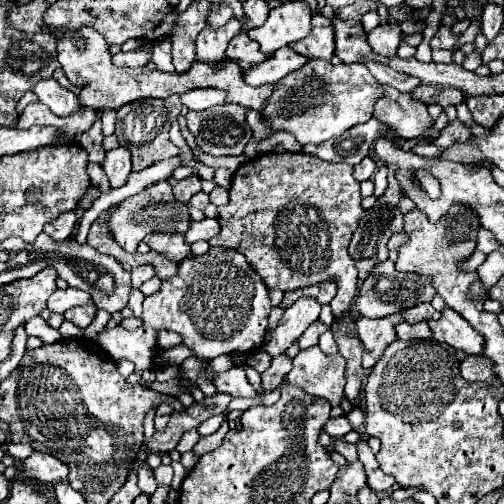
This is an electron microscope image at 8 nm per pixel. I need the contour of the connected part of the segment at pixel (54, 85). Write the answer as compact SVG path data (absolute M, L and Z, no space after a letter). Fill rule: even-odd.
M54 78L40 80L32 92L40 98L42 104L46 104L56 116L72 116L74 112L80 110L78 96L66 88L62 88Z

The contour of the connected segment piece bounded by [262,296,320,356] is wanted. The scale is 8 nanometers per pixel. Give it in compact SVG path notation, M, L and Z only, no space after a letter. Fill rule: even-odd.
M302 296L302 300L296 300L290 308L286 308L284 316L280 318L274 332L268 334L262 348L270 356L286 352L288 346L294 340L298 340L312 322L318 320L318 314L320 314L320 304L316 302L316 298Z

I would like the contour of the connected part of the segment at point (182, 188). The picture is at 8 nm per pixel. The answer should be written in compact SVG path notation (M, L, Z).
M192 174L184 180L180 180L180 184L174 188L174 196L180 202L190 202L190 198L200 190L202 190L202 180L196 174Z

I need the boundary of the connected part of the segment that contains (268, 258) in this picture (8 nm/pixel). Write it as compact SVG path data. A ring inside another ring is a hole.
M306 152L298 154L260 154L238 168L230 186L230 204L218 208L220 234L210 238L210 246L232 248L246 256L248 264L262 276L262 282L268 290L280 288L282 292L290 292L302 286L318 284L328 278L338 278L338 294L332 300L332 312L340 318L350 310L352 300L356 298L358 276L354 268L354 260L350 260L346 246L358 228L364 210L360 206L360 184L352 176L352 166L348 164L332 164L318 160Z

